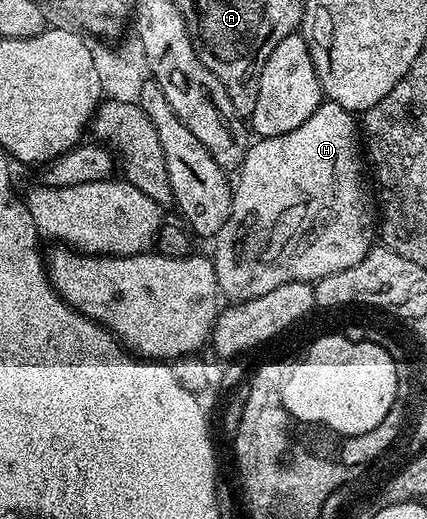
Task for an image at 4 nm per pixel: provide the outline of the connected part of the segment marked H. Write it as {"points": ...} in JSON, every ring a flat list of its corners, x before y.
{"points":[[325,102,302,124,298,130,290,130,290,134,281,136,266,136,257,139,249,147,244,156,244,162,238,169,240,181,237,179,232,193,232,205,230,206,230,218,226,218,226,226,214,237,216,244,216,286,221,293,229,296,229,301,243,302,253,300,262,294,270,294,270,290,278,290,278,286,285,284,287,280,306,280,317,282,324,276,334,274,338,270,346,270,354,266,354,262,362,262,366,254,374,247,374,208,368,205,368,196,364,193,364,168,360,165,362,160,362,144,356,141,358,136,358,120,353,113,347,112,342,106,331,102]]}

